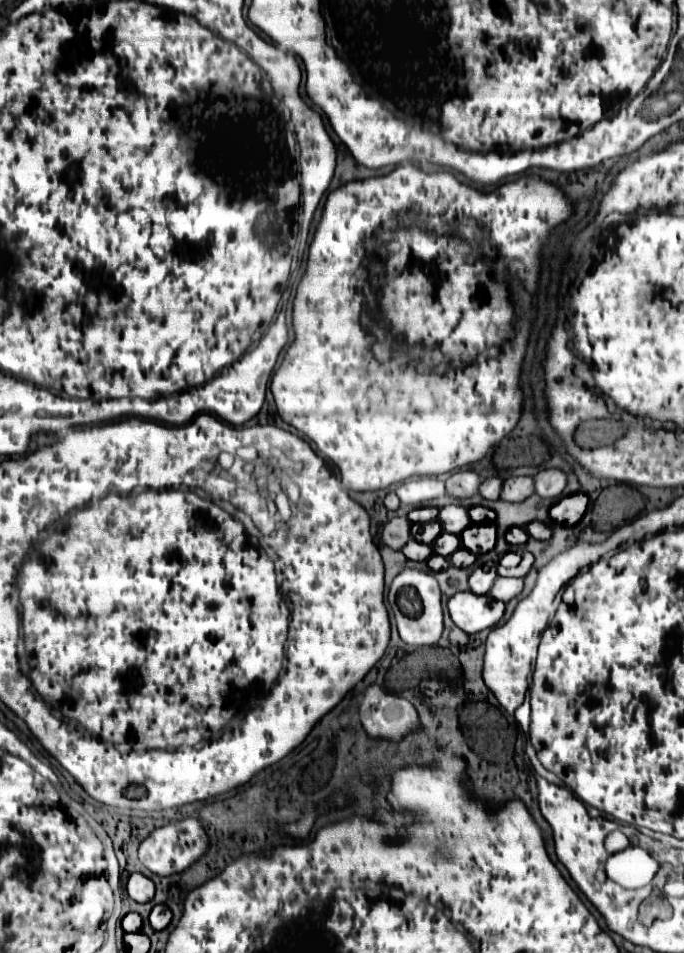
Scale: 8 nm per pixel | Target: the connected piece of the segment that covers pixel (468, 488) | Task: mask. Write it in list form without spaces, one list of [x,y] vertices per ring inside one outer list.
[[[459,471],[445,481],[445,487],[447,487],[447,495],[455,499],[467,499],[477,493],[479,483],[481,483],[481,477],[475,471]]]

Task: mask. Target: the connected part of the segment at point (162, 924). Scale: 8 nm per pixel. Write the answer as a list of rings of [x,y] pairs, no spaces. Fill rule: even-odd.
[[[155,905],[151,915],[149,915],[149,923],[155,931],[163,931],[171,921],[171,909],[167,905]]]

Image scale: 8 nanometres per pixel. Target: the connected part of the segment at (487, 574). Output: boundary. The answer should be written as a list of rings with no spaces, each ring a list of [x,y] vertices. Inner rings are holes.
[[[477,567],[477,569],[469,575],[469,589],[471,589],[475,595],[485,595],[485,593],[489,593],[495,575],[497,575],[495,569],[485,571],[485,569]]]

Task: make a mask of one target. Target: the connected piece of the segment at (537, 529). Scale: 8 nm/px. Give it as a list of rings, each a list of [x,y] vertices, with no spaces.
[[[531,521],[531,525],[525,527],[525,531],[533,537],[533,539],[549,539],[551,537],[551,529],[541,523],[541,521]]]

